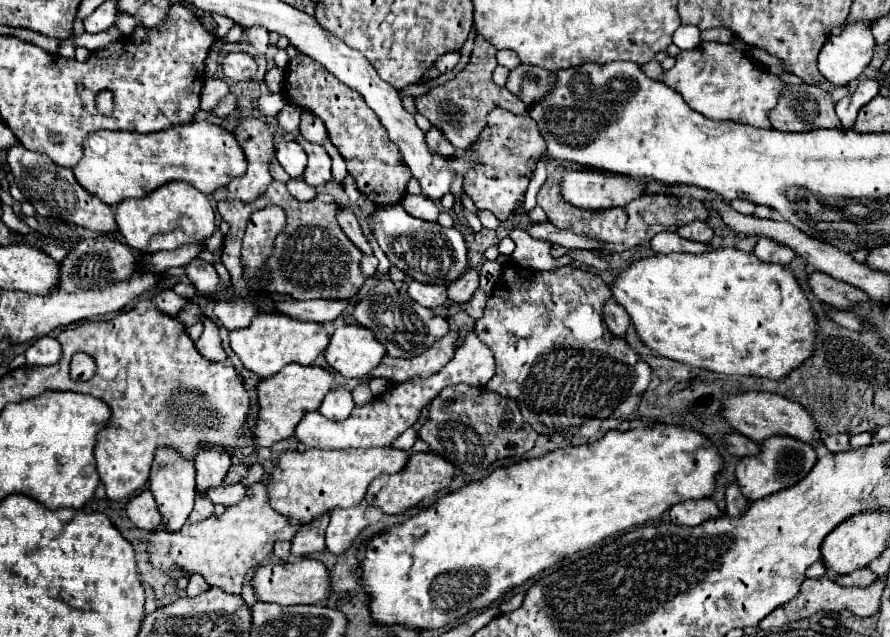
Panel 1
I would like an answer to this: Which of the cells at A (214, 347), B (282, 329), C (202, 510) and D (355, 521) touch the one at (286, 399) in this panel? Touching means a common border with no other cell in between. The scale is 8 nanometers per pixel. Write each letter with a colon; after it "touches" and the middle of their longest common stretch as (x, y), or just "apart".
A: apart
B: touches (284, 366)
C: apart
D: apart

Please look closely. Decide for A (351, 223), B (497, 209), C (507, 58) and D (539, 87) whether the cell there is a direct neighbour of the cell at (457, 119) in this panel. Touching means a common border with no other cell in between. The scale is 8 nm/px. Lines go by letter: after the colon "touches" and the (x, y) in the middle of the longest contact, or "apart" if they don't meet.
A: apart
B: touches (488, 113)
C: touches (496, 57)
D: touches (516, 96)

